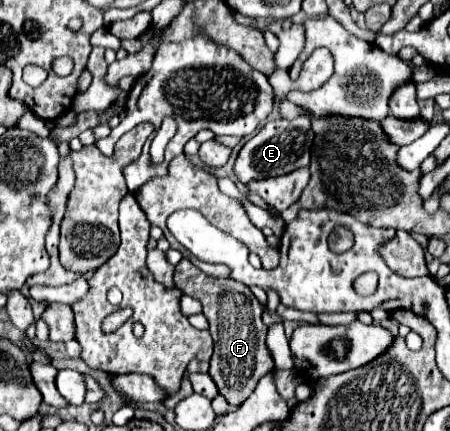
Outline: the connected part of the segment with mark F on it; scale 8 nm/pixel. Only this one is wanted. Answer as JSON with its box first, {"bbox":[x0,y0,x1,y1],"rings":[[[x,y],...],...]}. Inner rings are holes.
{"bbox":[174,258,274,406],"rings":[[[182,258],[174,272],[176,286],[198,300],[202,300],[204,316],[210,322],[210,334],[214,338],[214,356],[210,358],[208,374],[216,382],[220,394],[228,400],[230,406],[240,406],[256,388],[256,382],[274,370],[274,360],[266,348],[266,330],[262,324],[264,308],[254,298],[252,290],[232,278],[212,278],[198,270],[192,262]]]}

